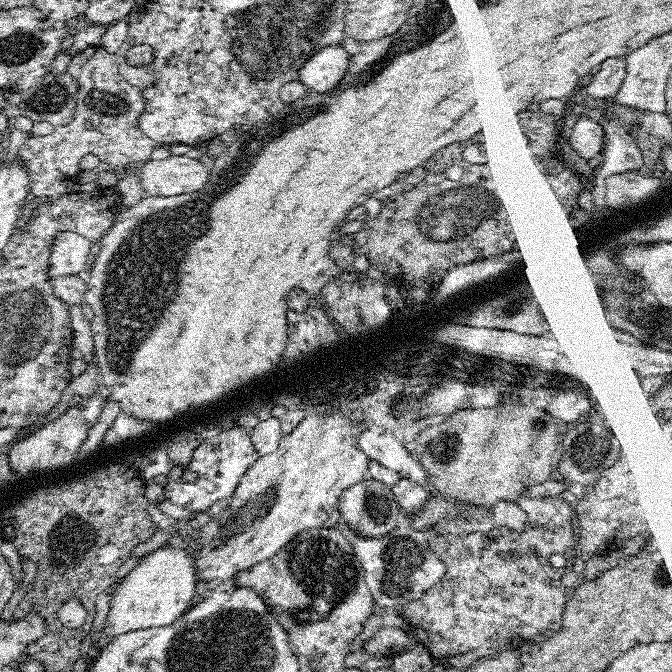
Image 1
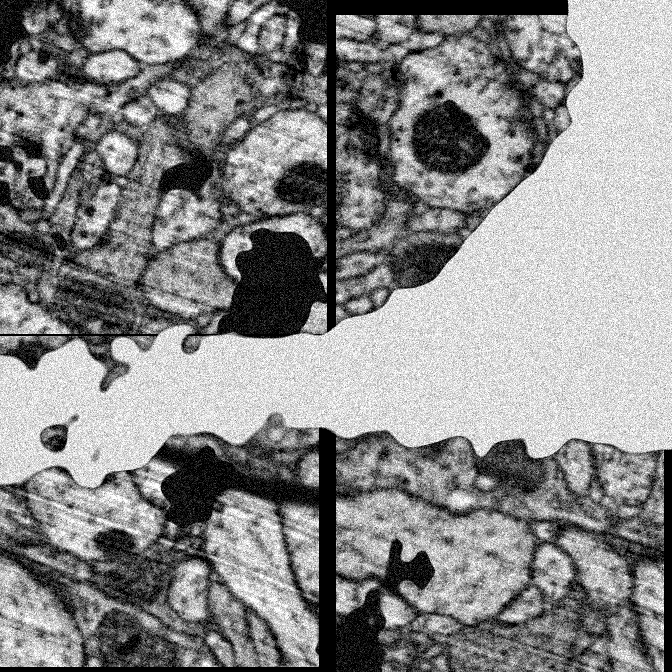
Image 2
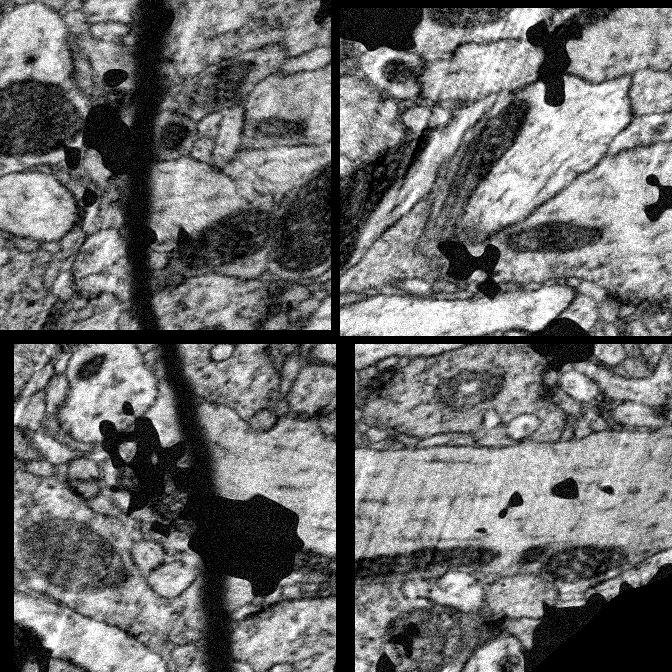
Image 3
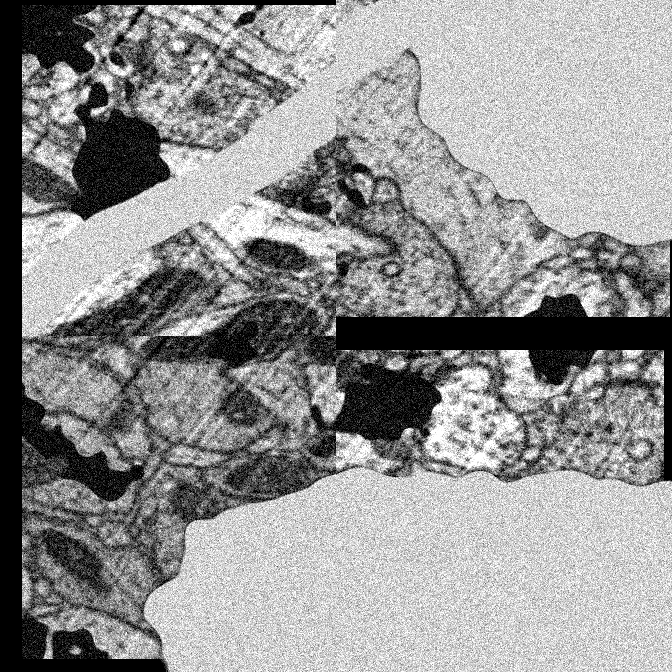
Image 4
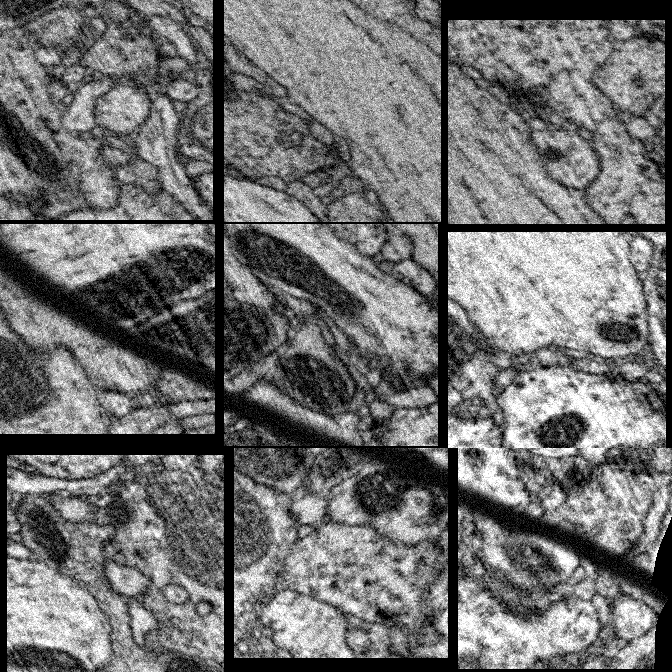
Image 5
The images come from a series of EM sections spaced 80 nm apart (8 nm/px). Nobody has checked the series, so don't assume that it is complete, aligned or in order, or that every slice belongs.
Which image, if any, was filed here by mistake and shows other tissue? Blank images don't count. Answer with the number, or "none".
2

